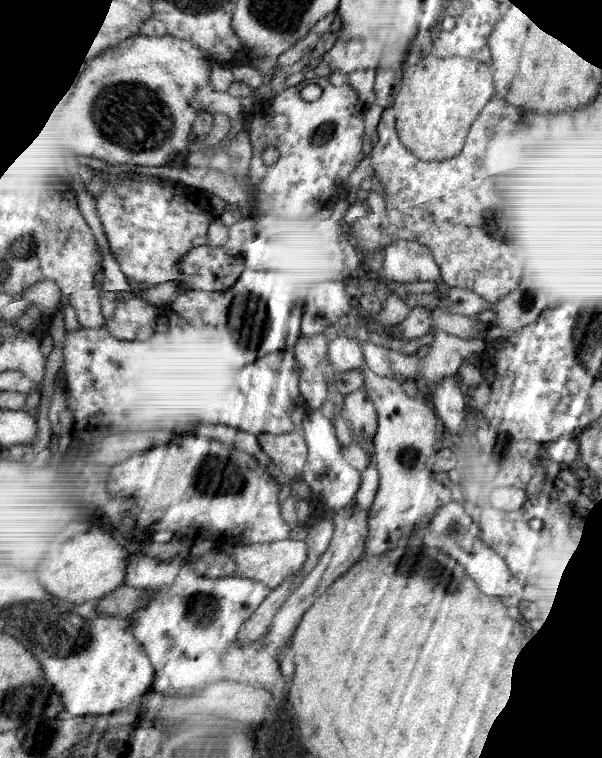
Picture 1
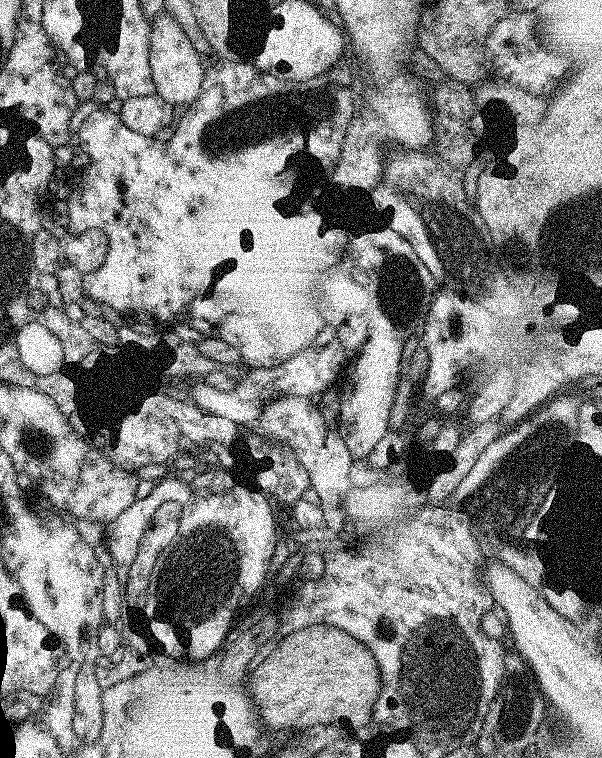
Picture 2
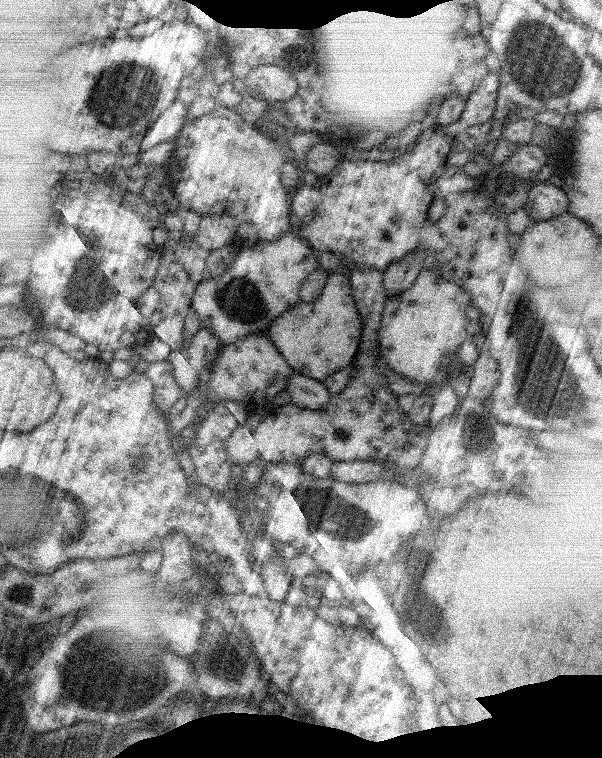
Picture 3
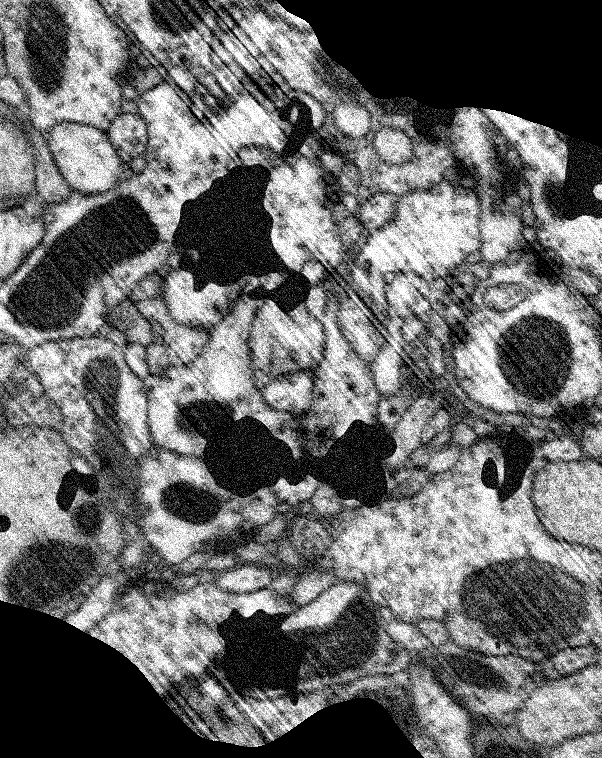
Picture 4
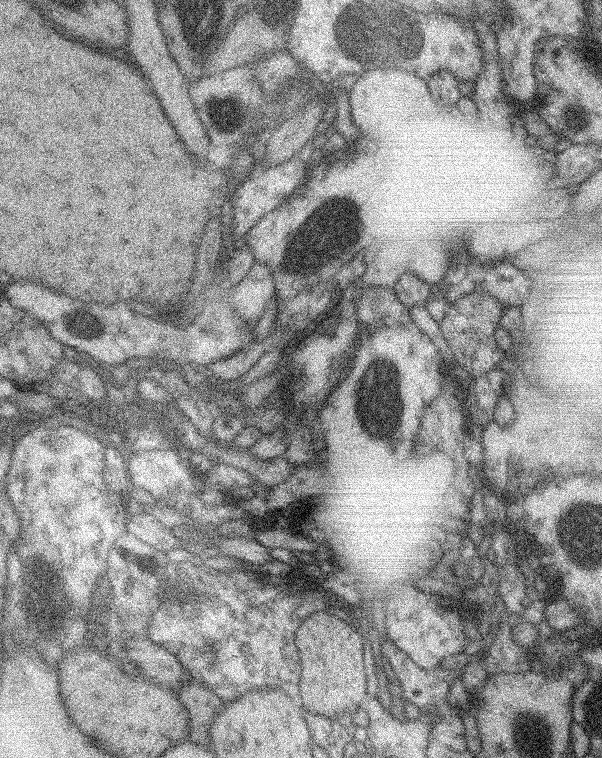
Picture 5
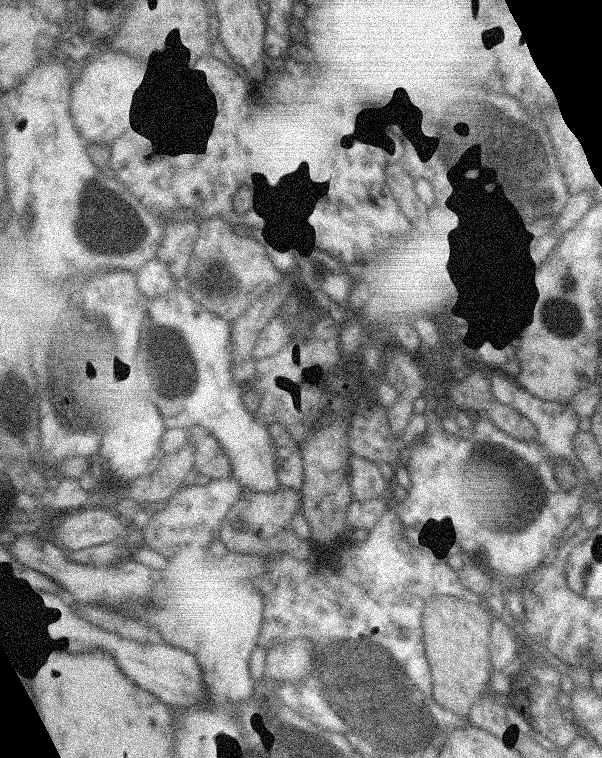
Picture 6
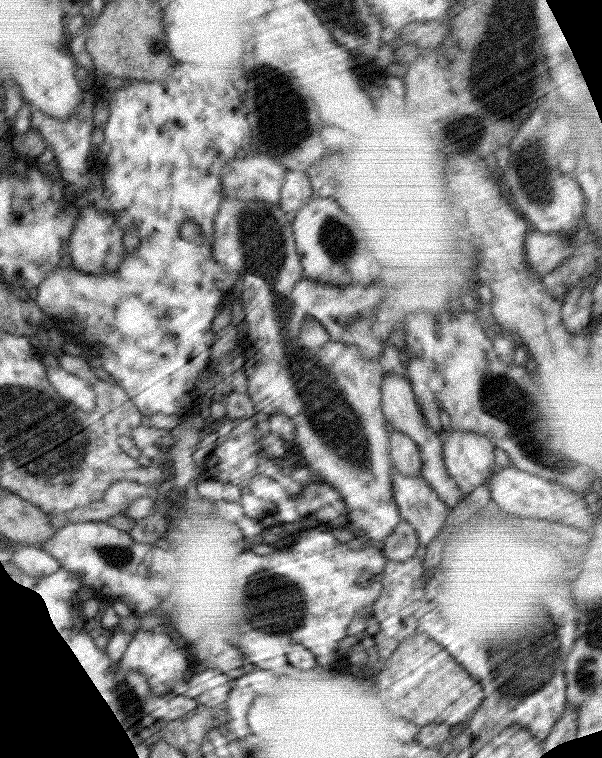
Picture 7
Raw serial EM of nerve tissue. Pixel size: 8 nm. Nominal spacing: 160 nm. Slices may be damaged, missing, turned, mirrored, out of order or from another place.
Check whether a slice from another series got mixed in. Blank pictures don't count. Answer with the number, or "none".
none

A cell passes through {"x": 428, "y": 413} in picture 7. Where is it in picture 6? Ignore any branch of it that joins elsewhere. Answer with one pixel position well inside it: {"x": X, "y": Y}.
{"x": 210, "y": 460}

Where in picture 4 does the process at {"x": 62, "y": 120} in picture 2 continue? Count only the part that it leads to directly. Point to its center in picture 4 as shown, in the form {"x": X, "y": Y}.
{"x": 176, "y": 10}

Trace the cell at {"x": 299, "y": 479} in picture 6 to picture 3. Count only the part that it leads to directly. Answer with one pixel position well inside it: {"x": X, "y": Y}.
{"x": 243, "y": 445}

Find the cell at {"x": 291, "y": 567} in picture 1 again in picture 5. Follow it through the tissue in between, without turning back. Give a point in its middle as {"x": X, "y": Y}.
{"x": 254, "y": 199}

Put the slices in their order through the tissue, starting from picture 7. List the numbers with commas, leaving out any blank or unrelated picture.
7, 6, 2, 4, 3, 1, 5

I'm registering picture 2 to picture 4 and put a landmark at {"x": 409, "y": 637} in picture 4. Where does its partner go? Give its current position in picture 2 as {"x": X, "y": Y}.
{"x": 499, "y": 588}

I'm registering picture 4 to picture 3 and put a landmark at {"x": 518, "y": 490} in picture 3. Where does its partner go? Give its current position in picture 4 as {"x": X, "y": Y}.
{"x": 43, "y": 405}

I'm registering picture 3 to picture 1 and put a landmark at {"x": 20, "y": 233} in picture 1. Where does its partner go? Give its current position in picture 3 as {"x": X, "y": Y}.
{"x": 292, "y": 45}

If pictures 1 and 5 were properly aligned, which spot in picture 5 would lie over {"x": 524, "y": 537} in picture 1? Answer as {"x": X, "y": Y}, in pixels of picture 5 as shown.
{"x": 1, "y": 334}

